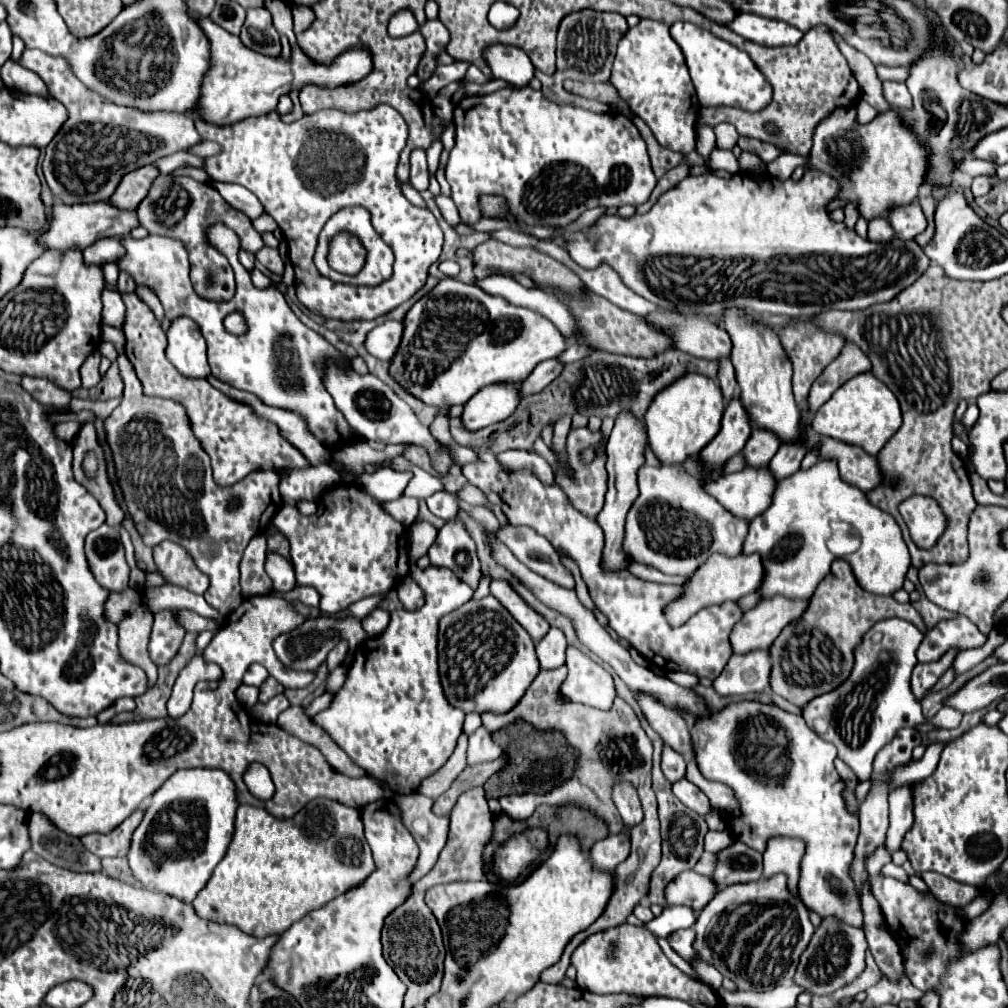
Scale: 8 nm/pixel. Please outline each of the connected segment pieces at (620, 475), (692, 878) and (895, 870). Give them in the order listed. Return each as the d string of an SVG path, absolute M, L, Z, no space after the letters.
M620 413L612 435L608 439L606 445L606 469L608 469L608 493L606 493L606 501L602 507L602 513L598 513L596 523L602 527L604 531L604 551L602 551L602 567L606 571L618 571L628 567L628 559L622 551L622 537L624 537L624 517L630 509L630 505L634 503L634 499L638 497L638 485L636 485L636 473L638 469L644 465L644 445L646 445L646 431L644 425L634 419L630 413Z
M686 871L674 877L670 885L666 885L664 899L666 905L688 905L698 913L714 897L714 893L716 893L716 885L710 877L698 875L694 871Z
M888 863L888 865L884 865L884 867L882 867L882 875L886 875L886 877L896 877L896 879L900 879L900 881L908 881L908 875L906 875L906 871L904 871L902 867L894 865L894 863Z

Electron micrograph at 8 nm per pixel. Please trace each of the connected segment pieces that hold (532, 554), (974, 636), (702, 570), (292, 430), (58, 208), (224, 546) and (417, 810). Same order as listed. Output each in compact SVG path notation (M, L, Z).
M500 525L496 531L496 537L530 569L534 569L538 575L564 585L568 589L574 589L574 575L562 565L556 549L546 541L546 537L534 533L534 529L526 529L524 525Z
M968 617L944 619L924 635L924 641L918 649L920 663L938 661L950 649L966 651L974 647L982 647L988 635L984 635Z
M714 553L682 585L682 593L674 601L670 601L670 605L666 605L666 619L670 621L670 625L678 627L678 625L686 623L694 613L698 613L702 607L708 607L714 603L724 603L724 601L736 601L742 595L756 591L762 577L764 577L764 567L762 567L760 555L754 553L754 555L726 557L726 555Z
M212 375L208 377L208 381L218 391L222 391L226 397L230 397L234 401L242 401L244 405L250 405L254 409L254 413L258 413L258 417L266 417L266 421L274 421L274 425L278 425L278 429L282 429L282 435L310 461L310 465L322 465L322 463L328 465L332 461L332 455L328 453L328 449L310 435L310 431L306 429L306 423L302 421L300 415L278 409L278 407L266 407L256 395L230 387Z
M58 201L50 209L50 225L42 233L42 247L46 251L56 249L60 253L66 253L70 249L84 251L86 247L90 247L98 239L122 237L122 235L128 235L134 227L138 227L138 217L136 217L134 211L116 209L106 201L98 201L98 203L90 203L90 205L86 205L86 203L82 203L82 205L64 205L64 203Z
M126 355L118 357L118 365L120 365L122 381L126 385L124 397L122 397L122 403L114 409L114 413L104 419L104 433L106 433L106 443L112 449L114 469L116 469L118 483L124 495L126 513L134 521L136 531L140 533L142 541L148 547L154 547L156 543L162 543L162 541L176 539L174 543L188 549L190 557L194 559L194 565L202 569L202 573L208 575L210 579L210 587L206 589L204 599L222 615L230 615L242 603L240 585L238 585L238 577L240 577L238 565L240 565L242 553L248 541L270 525L274 513L282 505L282 499L278 493L280 475L274 471L258 471L258 473L246 475L242 481L238 481L238 485L216 487L212 481L210 459L200 449L200 443L190 429L190 421L186 417L184 407L176 401L144 395L142 385L134 373L134 367L130 365Z
M420 793L397 794L391 800L401 809L402 821L420 848L416 867L408 877L410 883L416 883L420 877L424 877L434 867L446 843L448 817L436 817L432 813L432 799L422 797Z

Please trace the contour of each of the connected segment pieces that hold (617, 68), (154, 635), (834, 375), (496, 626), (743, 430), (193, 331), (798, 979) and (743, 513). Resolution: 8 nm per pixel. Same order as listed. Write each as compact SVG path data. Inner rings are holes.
M640 19L640 23L636 27L626 31L626 35L618 43L618 53L616 53L616 59L614 59L610 81L618 89L620 97L628 103L632 113L648 123L648 127L652 129L654 137L658 139L658 143L662 147L666 147L670 151L676 151L676 153L684 153L684 155L694 151L696 115L700 111L700 105L698 105L690 75L688 75L684 55L682 55L678 43L670 37L666 23L652 21L652 19Z
M172 611L156 613L148 643L149 655L153 662L157 665L164 665L166 661L170 661L176 655L176 651L184 639L184 633L186 631L174 621Z
M846 343L844 349L840 351L840 355L822 371L822 375L814 381L810 395L806 399L806 405L810 409L810 415L816 413L816 409L820 405L824 405L830 395L848 379L852 379L854 375L860 375L864 371L870 371L870 361L868 357L856 347Z
M492 595L480 601L468 601L440 619L438 665L446 699L450 701L450 705L462 709L464 713L508 713L522 699L528 685L540 671L530 635Z
M734 397L724 411L722 429L698 455L702 461L702 471L718 473L718 469L722 469L722 465L726 465L730 457L738 455L744 449L750 433L752 433L752 427L750 427L748 415L742 409L740 399Z
M188 317L172 321L168 331L166 357L186 377L206 379L210 375L210 367L206 361L206 341L198 325Z
M824 917L820 927L814 931L806 951L800 957L794 983L800 985L810 995L828 995L828 989L840 989L848 985L864 971L866 949L868 945L862 929L846 925L838 921L838 917Z
M744 467L738 473L730 473L704 485L704 489L712 497L716 497L726 511L734 513L734 517L744 521L752 521L770 505L774 487L774 477L766 467Z

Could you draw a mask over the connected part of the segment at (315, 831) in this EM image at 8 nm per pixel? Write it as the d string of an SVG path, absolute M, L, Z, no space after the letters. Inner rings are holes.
M330 799L310 801L292 819L276 819L262 807L240 805L236 813L236 833L230 847L224 859L216 865L208 885L192 901L192 907L198 917L222 925L234 925L252 937L280 935L306 913L330 903L354 887L360 887L372 875L376 865L360 831L360 811Z

